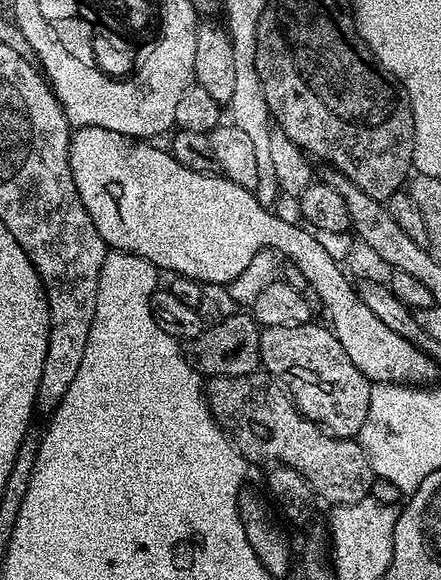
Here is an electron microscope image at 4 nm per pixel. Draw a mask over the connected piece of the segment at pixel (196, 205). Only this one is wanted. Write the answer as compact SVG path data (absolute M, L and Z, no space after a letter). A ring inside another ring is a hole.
M81 125L71 134L68 142L68 158L70 159L70 171L74 175L74 183L76 184L80 201L86 207L94 227L98 227L98 235L102 235L105 246L121 253L138 255L142 259L149 261L152 265L155 265L157 270L164 271L164 269L169 269L169 274L192 277L195 281L201 282L204 285L228 285L229 282L242 275L246 268L250 267L250 259L254 255L257 255L263 249L271 247L275 241L280 241L280 248L282 248L282 241L286 239L286 227L289 222L280 221L276 218L276 214L272 209L262 207L262 203L258 203L253 190L244 189L241 185L229 181L223 175L190 171L186 167L182 167L182 163L175 161L167 148L159 149L156 143L127 137L118 131L106 131L106 127Z

